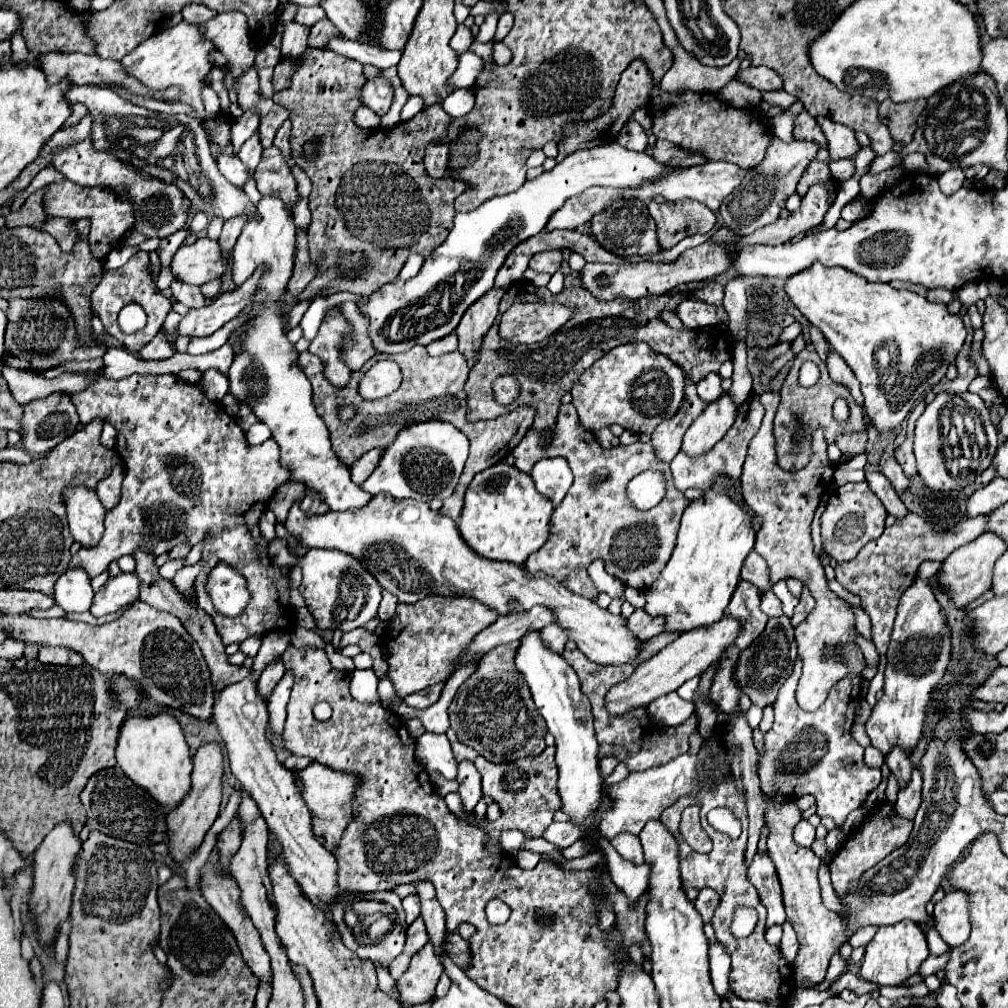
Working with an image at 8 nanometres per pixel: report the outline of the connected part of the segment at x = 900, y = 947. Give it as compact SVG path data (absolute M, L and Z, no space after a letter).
M902 920L892 926L880 926L872 942L866 946L866 954L862 958L862 972L860 978L874 982L874 984L888 984L888 986L902 986L912 974L920 970L920 964L930 956L928 942L920 926L912 920Z

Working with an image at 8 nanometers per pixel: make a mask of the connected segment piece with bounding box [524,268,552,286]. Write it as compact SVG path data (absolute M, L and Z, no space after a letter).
M528 268L526 270L526 274L524 274L530 282L534 282L536 286L546 286L548 282L550 282L550 274L544 274L544 272L536 272L536 270L532 270L532 268Z

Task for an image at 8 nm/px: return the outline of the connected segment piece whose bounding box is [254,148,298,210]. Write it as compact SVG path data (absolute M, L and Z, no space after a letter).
M266 148L262 152L260 164L254 172L254 180L260 194L278 194L292 210L294 202L298 200L296 180L290 174L290 168L278 148Z

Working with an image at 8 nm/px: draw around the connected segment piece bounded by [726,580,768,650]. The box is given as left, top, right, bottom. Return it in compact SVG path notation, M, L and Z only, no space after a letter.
M740 580L740 584L736 586L736 592L732 594L732 600L728 604L728 614L732 616L740 616L740 620L744 620L746 628L744 632L740 632L740 636L736 638L736 648L744 650L748 648L764 630L768 616L762 614L760 610L760 592L752 582Z

